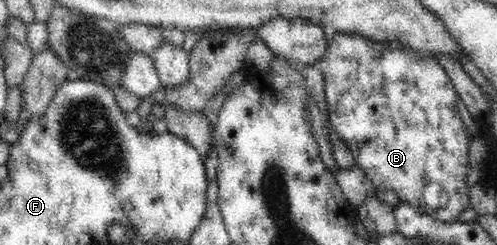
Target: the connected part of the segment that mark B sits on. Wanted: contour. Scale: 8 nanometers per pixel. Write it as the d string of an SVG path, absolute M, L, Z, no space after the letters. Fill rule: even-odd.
M336 32L330 34L329 47L327 48L327 55L317 64L323 78L325 78L325 94L327 94L328 112L331 116L331 125L335 129L339 138L347 144L347 149L351 150L353 158L355 158L356 165L359 169L363 170L363 173L373 182L377 191L393 191L397 197L401 200L400 203L411 204L411 206L421 210L427 217L431 217L435 222L445 223L451 225L457 223L461 213L465 209L471 209L469 202L469 187L467 184L467 172L470 170L469 166L469 153L470 153L470 134L468 133L461 115L457 110L457 91L455 90L455 84L449 77L449 74L445 72L445 69L440 66L436 61L430 61L430 59L421 59L420 55L413 54L412 51L404 50L403 46L387 45L370 38L363 37L359 34L345 34ZM431 181L437 181L439 185L447 192L449 200L446 206L432 210L427 204L425 204L422 198L423 189L427 183Z

